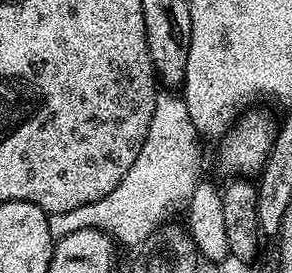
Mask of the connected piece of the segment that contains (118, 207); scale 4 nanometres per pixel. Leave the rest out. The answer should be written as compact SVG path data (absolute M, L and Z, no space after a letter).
M158 95L155 102L155 114L151 114L151 126L147 130L147 138L143 142L143 150L139 150L139 158L131 165L131 170L123 174L123 182L111 190L99 202L87 202L87 206L75 206L75 210L54 212L49 216L49 229L54 241L63 239L67 234L75 234L77 230L100 228L102 232L118 234L125 244L141 244L152 237L158 228L174 219L177 211L184 209L193 196L195 186L202 179L201 173L201 148L195 126L191 122L191 114L187 114L187 102L184 95L165 96Z

